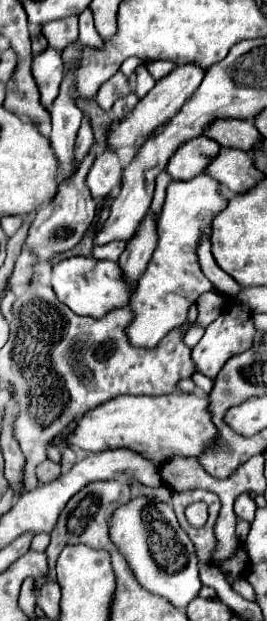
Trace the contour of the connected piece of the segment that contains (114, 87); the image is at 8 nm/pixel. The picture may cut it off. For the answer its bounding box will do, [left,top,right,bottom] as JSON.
[96,71,130,111]

